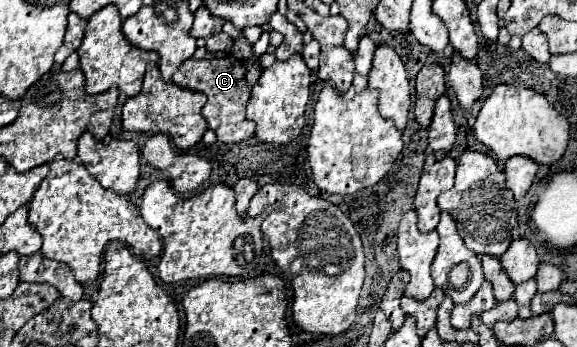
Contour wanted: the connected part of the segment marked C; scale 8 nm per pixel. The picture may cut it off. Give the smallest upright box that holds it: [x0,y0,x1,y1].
[173,54,255,142]

